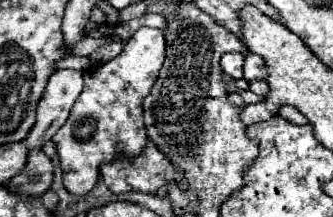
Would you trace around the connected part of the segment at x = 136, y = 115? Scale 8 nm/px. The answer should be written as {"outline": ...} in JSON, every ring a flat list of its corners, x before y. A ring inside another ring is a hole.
{"outline":[[142,27,124,43,124,49,116,59,108,61,106,65,98,65,98,67,84,71,84,89,82,89,78,101,74,103,68,121,52,137,56,143,62,173,64,173,64,187,70,193,86,195,88,191,92,191,92,187,100,179,100,165,102,163,110,163,120,157,136,159,142,155,142,151,148,143,144,121,142,121,142,101,150,93,152,85,156,83,158,71,162,69,162,63,164,63,164,51,166,51,164,33,160,29]]}

